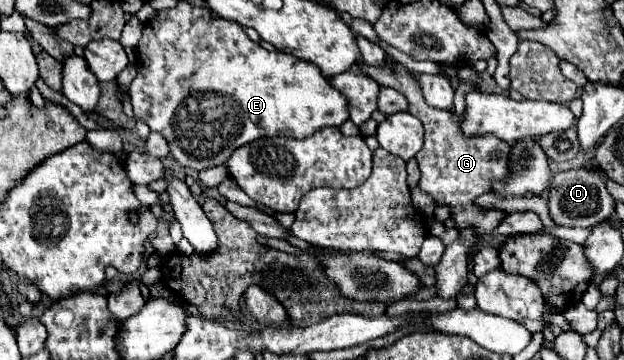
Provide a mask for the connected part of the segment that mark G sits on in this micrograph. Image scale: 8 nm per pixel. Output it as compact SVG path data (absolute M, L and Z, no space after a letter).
M357 61L357 65L363 67L363 71L373 77L377 83L381 83L383 87L391 87L391 89L397 89L401 91L407 101L409 101L409 113L415 115L423 127L425 127L425 145L423 149L419 151L419 155L415 157L417 163L419 163L419 169L421 169L421 179L419 179L419 189L425 191L427 195L433 197L433 201L437 205L447 205L451 209L451 219L455 221L455 227L457 229L467 229L471 227L475 231L477 237L485 235L485 233L491 233L495 227L499 227L499 223L503 221L503 217L507 213L503 211L493 211L493 209L481 209L477 207L473 201L475 197L483 195L483 193L491 193L493 191L493 183L507 183L509 179L509 157L511 157L511 145L509 143L503 143L499 137L495 135L463 135L461 131L461 117L457 117L455 113L451 113L449 109L435 109L435 107L429 107L425 103L425 97L421 93L421 87L415 79L415 75L411 71L407 71L401 63L395 63L395 65L387 65L387 61L383 63L383 67L365 67L363 61Z

